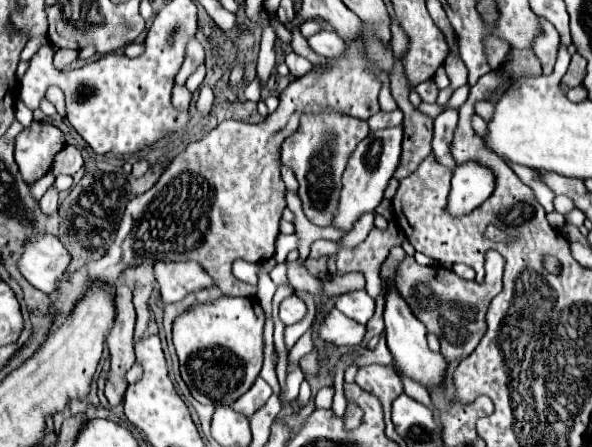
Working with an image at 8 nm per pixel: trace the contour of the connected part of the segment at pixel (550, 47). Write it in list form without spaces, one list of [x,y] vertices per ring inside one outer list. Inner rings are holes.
[[[539,18],[539,20],[541,20],[541,34],[537,40],[533,40],[533,52],[543,66],[543,74],[551,74],[557,60],[559,36],[553,24],[549,24],[545,18]]]

